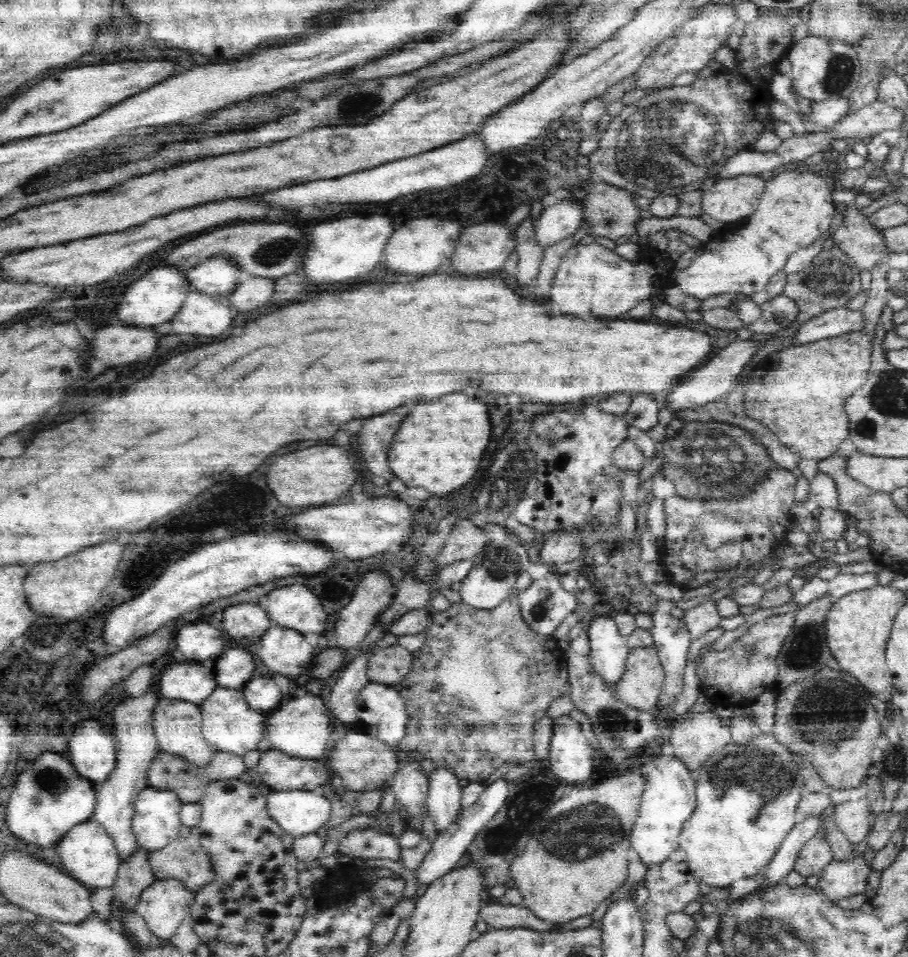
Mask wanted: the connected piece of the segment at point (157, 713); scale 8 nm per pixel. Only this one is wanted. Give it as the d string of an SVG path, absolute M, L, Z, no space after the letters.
M161 698L154 709L152 727L160 750L183 757L198 768L204 770L217 754L202 735L201 710L196 703Z

